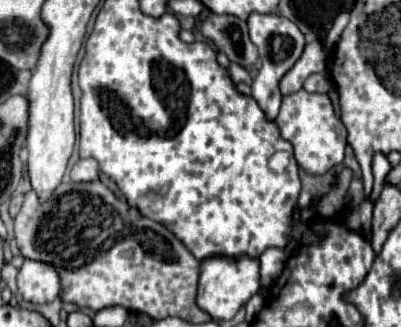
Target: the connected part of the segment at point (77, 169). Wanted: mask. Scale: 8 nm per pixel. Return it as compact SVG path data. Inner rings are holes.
M79 159L71 169L71 181L75 183L89 183L99 179L99 165L93 159Z

